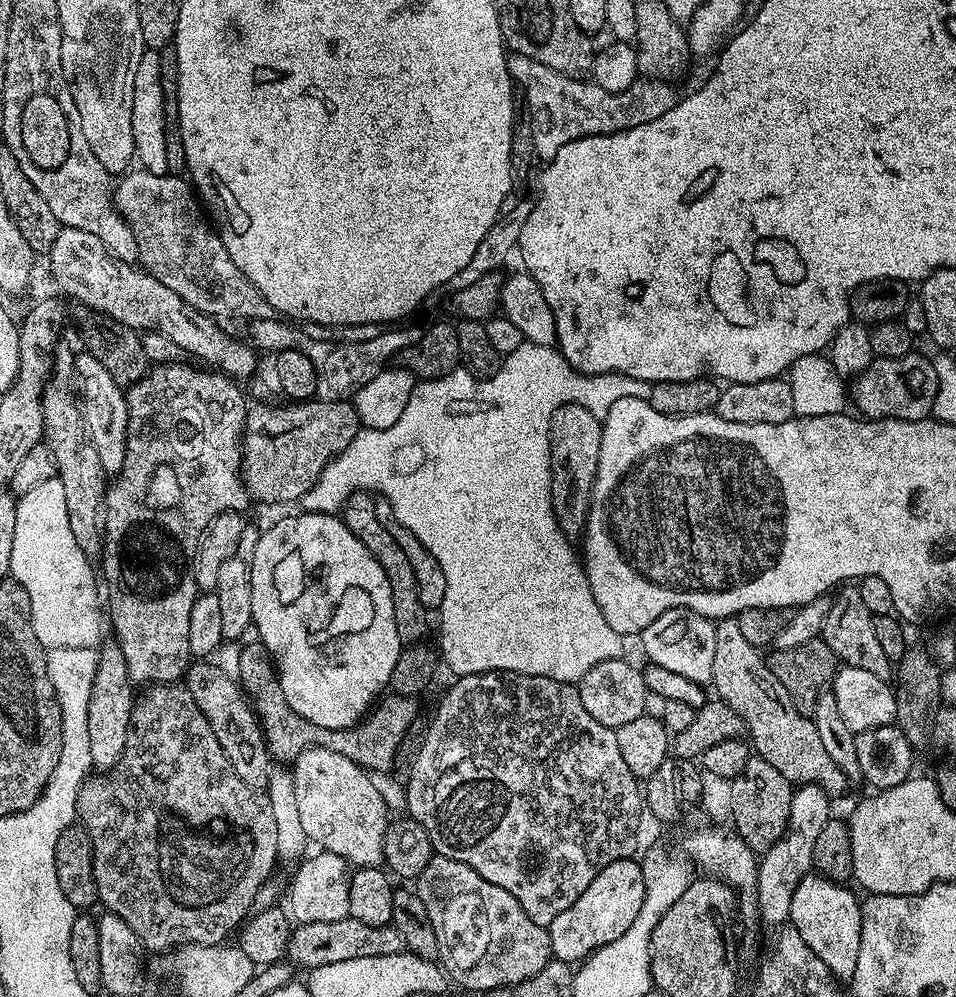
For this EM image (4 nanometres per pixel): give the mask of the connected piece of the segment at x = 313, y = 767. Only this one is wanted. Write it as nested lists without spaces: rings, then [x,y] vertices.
[[[305,748],[301,756],[295,757],[290,771],[298,798],[298,815],[308,841],[316,843],[317,849],[338,854],[356,868],[383,865],[384,835],[390,817],[384,796],[372,781],[375,779],[350,758],[325,748]]]

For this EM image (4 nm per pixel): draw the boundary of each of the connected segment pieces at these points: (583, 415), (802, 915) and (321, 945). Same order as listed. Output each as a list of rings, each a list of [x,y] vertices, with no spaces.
[[[560,405],[552,415],[552,441],[550,466],[552,467],[552,512],[565,536],[579,537],[588,520],[588,507],[592,505],[592,487],[598,474],[598,454],[602,450],[600,429],[595,420],[580,408]]]
[[[809,874],[798,882],[794,898],[790,902],[788,919],[791,927],[802,934],[802,942],[826,962],[837,981],[851,981],[858,966],[858,946],[862,942],[861,897],[856,897],[843,883],[827,880],[819,874]]]
[[[349,915],[338,922],[296,924],[286,956],[293,965],[311,970],[318,966],[330,966],[330,962],[350,962],[350,958],[378,958],[402,951],[405,951],[402,934],[398,934],[398,930],[391,924],[366,926],[366,922],[358,922]]]

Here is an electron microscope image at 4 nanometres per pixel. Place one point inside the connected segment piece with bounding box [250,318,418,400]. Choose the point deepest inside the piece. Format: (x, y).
(342, 368)

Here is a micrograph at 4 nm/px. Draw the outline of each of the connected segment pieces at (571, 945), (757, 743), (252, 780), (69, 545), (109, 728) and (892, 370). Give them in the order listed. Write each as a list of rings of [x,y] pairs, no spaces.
[[[636,858],[610,862],[610,866],[601,869],[598,878],[582,890],[578,902],[562,914],[554,918],[546,927],[552,943],[552,955],[555,959],[575,965],[583,962],[602,946],[614,942],[614,938],[622,938],[626,930],[638,918],[638,910],[642,910],[642,902],[646,898],[646,882],[641,861]]]
[[[735,618],[717,619],[715,626],[711,687],[716,688],[715,695],[719,699],[725,700],[744,719],[746,736],[755,755],[770,762],[770,766],[774,766],[774,770],[778,770],[778,774],[794,786],[817,784],[829,794],[849,787],[848,777],[838,770],[838,766],[834,766],[834,758],[826,754],[826,746],[822,746],[822,741],[818,739],[812,717],[801,714],[794,702],[790,702],[790,694],[780,688],[778,678],[774,678],[761,649],[746,642]]]
[[[198,662],[191,665],[185,672],[184,687],[195,705],[202,710],[203,716],[210,723],[218,744],[222,746],[235,773],[242,782],[246,782],[254,790],[267,787],[270,774],[274,767],[271,753],[267,750],[263,727],[255,713],[255,709],[244,697],[239,683],[222,671],[222,668],[212,662]]]
[[[60,479],[38,482],[34,490],[17,499],[10,576],[30,594],[34,634],[45,650],[96,648],[101,643],[100,631],[106,628],[106,620],[102,615],[101,593],[100,596],[96,593],[98,576],[88,564],[90,557],[78,546],[74,530],[70,530],[66,493]]]
[[[115,642],[106,644],[99,649],[98,670],[94,674],[90,710],[86,714],[86,726],[90,726],[90,758],[93,769],[100,774],[111,772],[126,750],[134,703],[134,685],[126,670],[126,658],[122,658],[120,645]]]
[[[909,354],[902,358],[886,358],[881,360],[874,358],[870,362],[870,366],[866,366],[866,370],[862,370],[860,376],[855,377],[853,386],[850,388],[850,400],[856,403],[855,411],[861,417],[869,420],[926,420],[932,416],[932,407],[934,406],[934,398],[938,392],[938,378],[934,374],[934,366],[931,359],[926,355],[916,356],[917,354]]]

